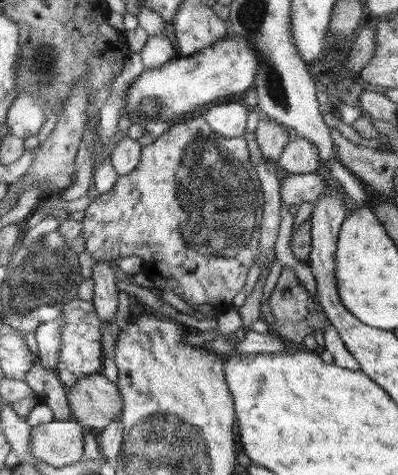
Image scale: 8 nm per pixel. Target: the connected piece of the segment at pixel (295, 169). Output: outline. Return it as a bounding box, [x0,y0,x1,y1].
[276,136,320,174]

